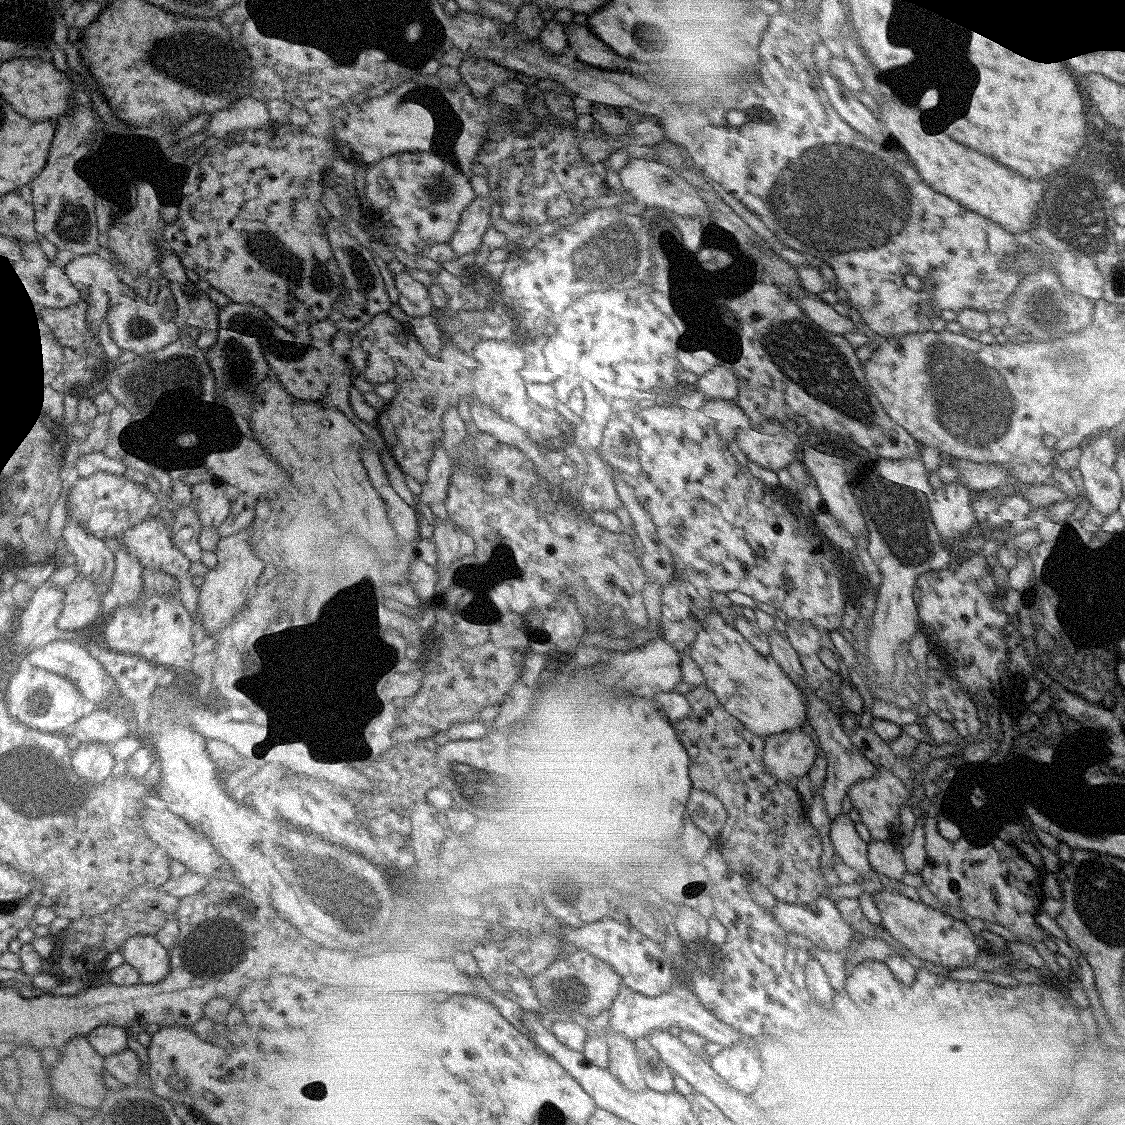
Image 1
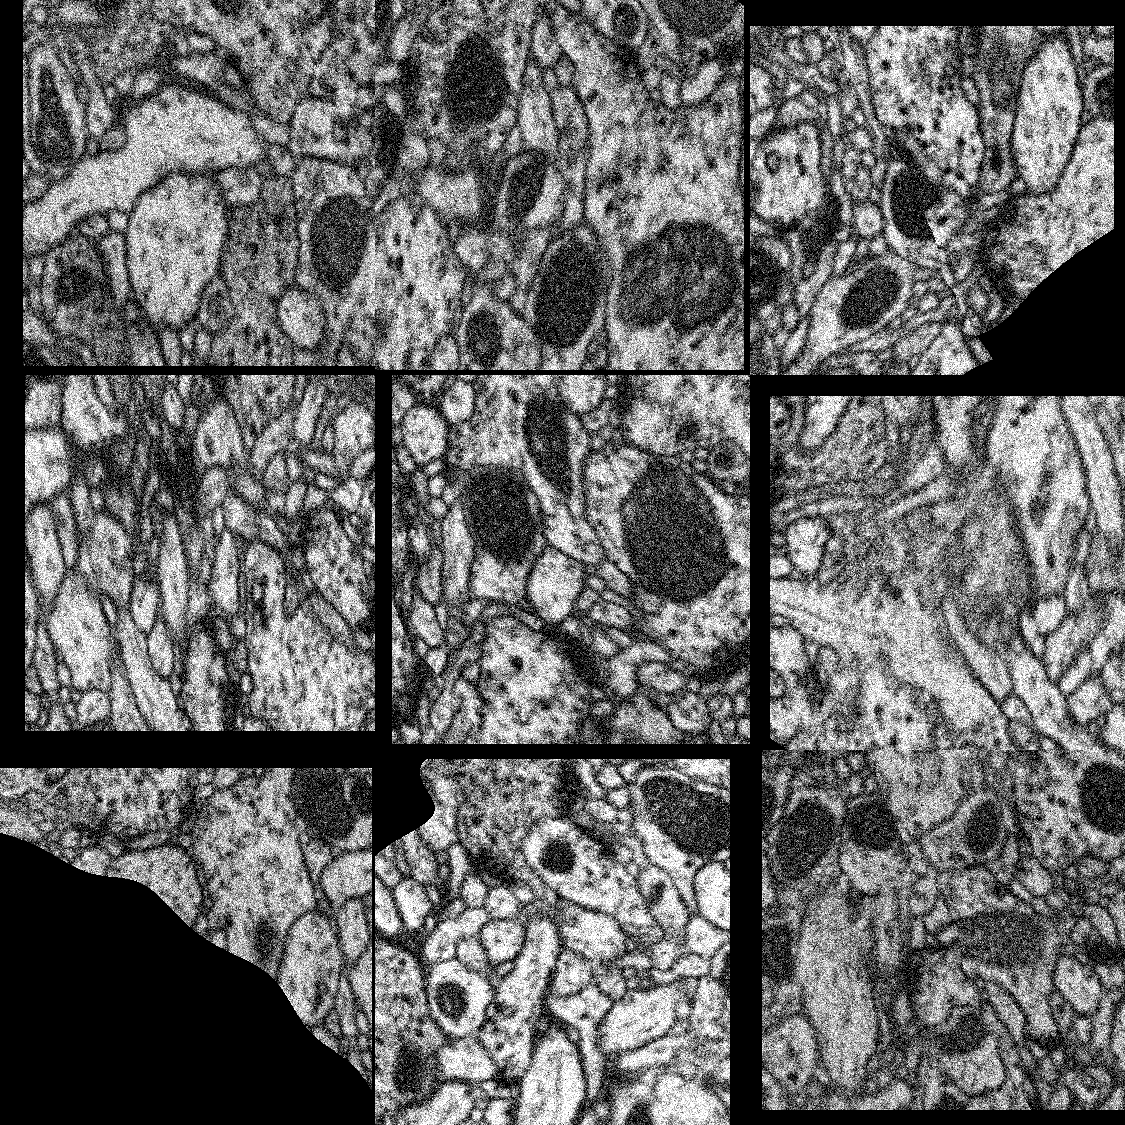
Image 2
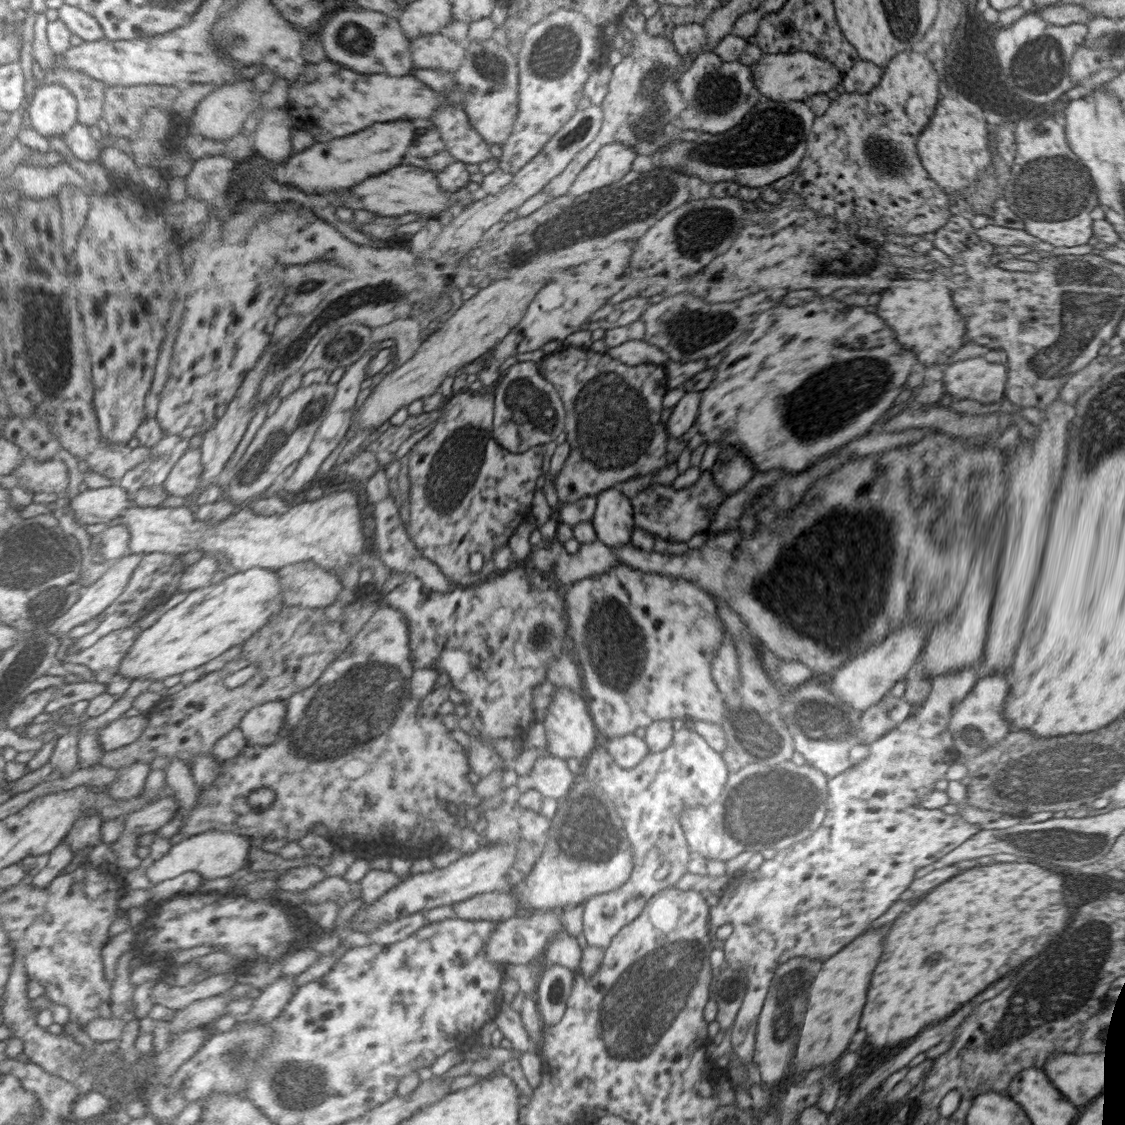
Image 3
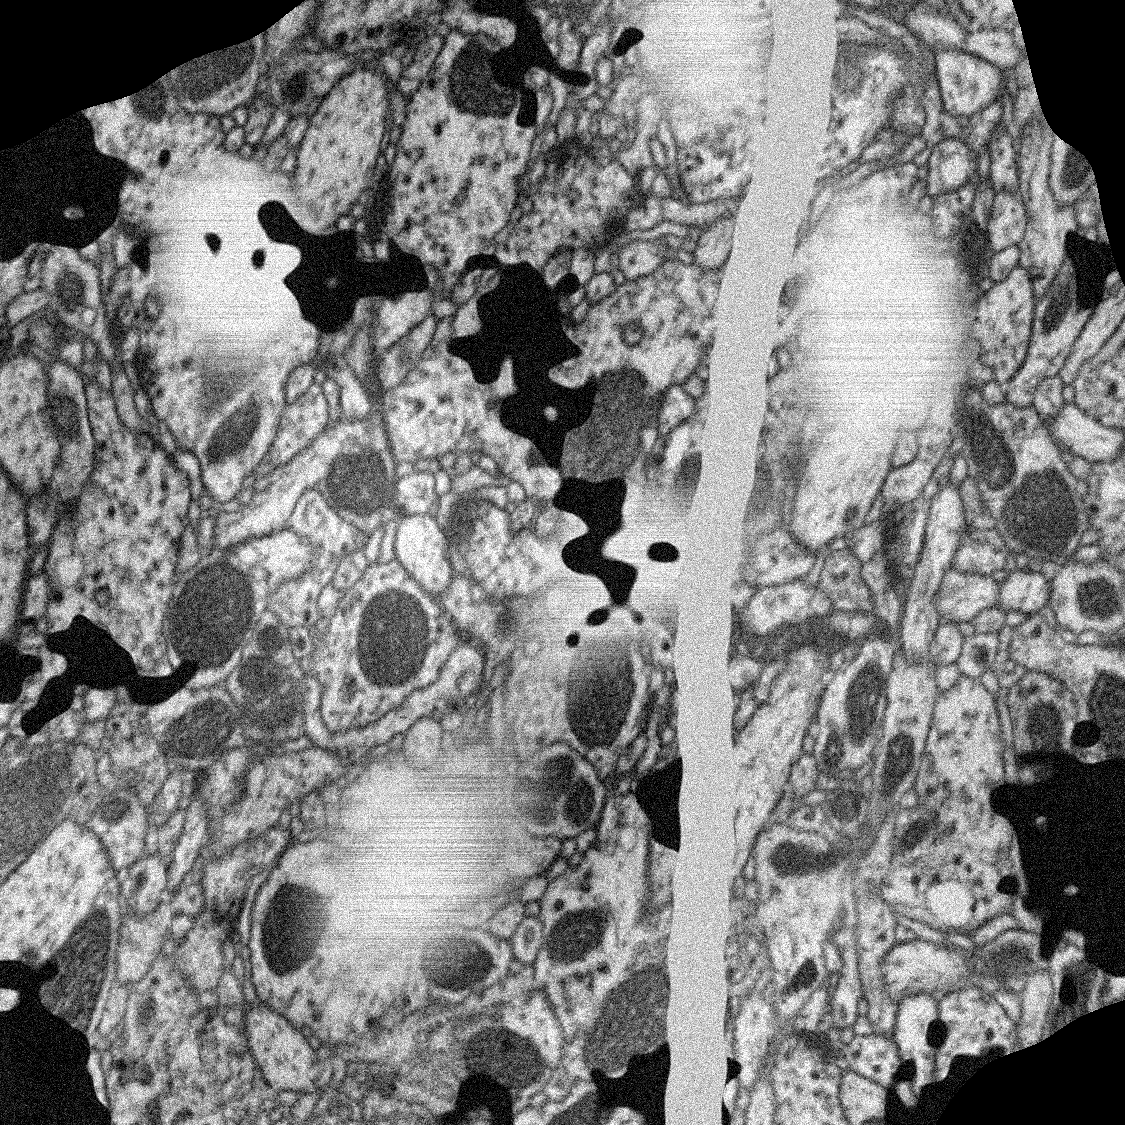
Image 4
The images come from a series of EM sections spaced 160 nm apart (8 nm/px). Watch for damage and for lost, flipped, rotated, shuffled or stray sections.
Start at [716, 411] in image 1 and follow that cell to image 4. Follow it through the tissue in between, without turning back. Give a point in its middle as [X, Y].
[421, 547]

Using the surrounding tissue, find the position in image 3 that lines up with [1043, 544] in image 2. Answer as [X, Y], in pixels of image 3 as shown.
[187, 383]

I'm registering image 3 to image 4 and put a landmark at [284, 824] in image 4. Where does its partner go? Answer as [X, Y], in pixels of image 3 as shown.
[788, 535]

